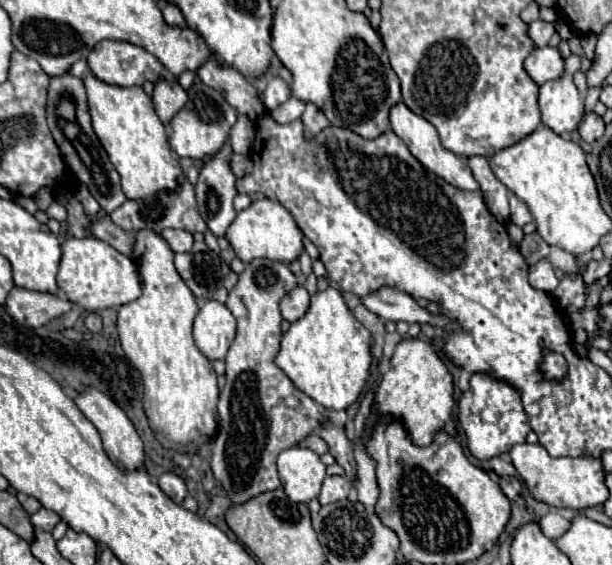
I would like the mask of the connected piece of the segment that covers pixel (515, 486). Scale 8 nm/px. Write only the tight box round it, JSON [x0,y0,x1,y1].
[499,476,521,500]

